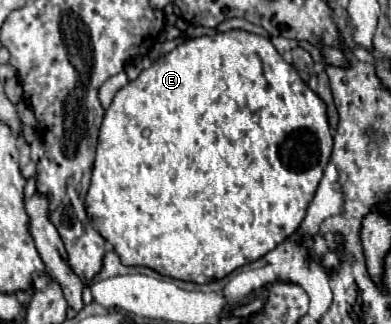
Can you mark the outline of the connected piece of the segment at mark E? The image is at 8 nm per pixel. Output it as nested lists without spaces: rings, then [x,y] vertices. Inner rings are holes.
[[[227,30],[215,36],[193,38],[179,44],[167,56],[155,60],[151,68],[139,74],[137,80],[129,82],[115,94],[99,130],[93,178],[85,198],[87,216],[91,218],[93,228],[107,242],[113,244],[125,266],[147,266],[175,280],[207,284],[213,280],[221,280],[237,268],[263,258],[267,252],[275,250],[281,242],[285,242],[299,230],[301,222],[307,216],[307,208],[315,196],[323,170],[329,162],[331,148],[333,136],[329,132],[325,102],[301,80],[299,72],[283,60],[283,56],[275,50],[269,38],[245,30]]]

